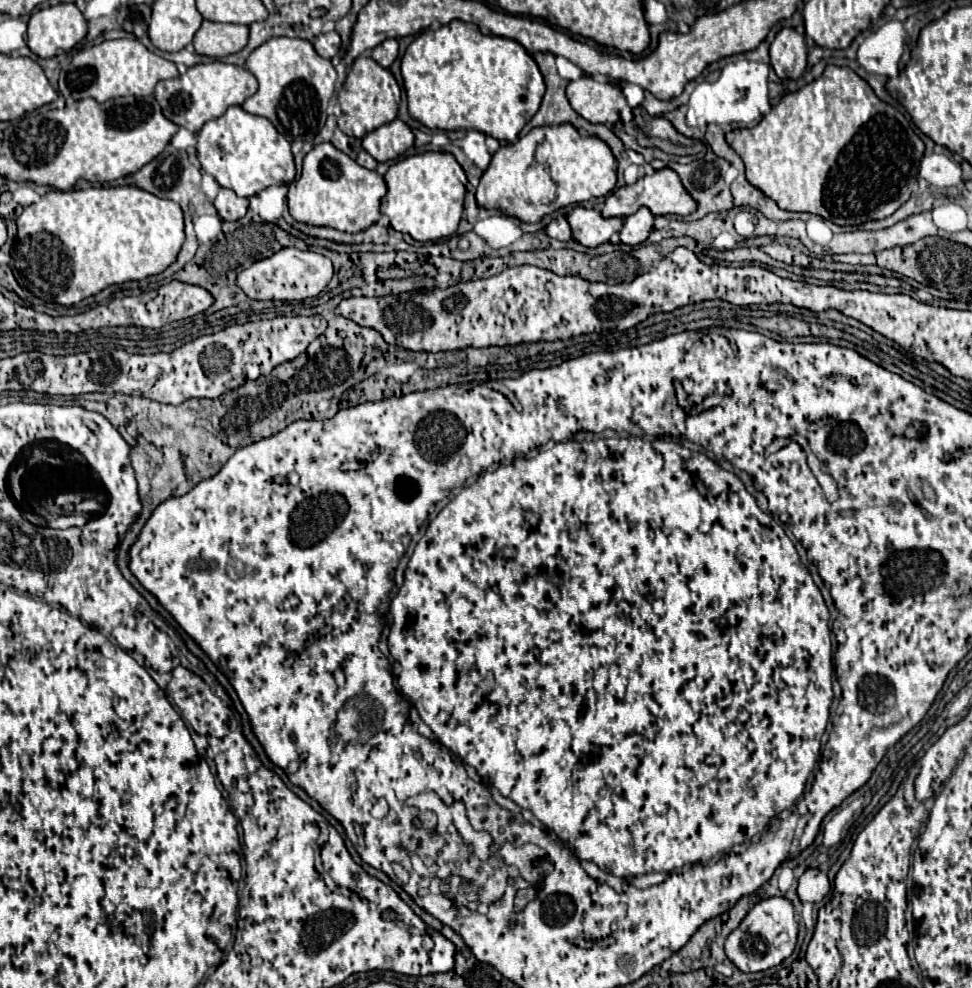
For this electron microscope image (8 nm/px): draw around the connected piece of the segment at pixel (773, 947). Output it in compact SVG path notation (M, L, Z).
M766 898L758 902L740 922L740 926L726 938L726 956L742 972L762 972L778 966L792 954L796 946L796 936L798 922L792 902L786 898Z

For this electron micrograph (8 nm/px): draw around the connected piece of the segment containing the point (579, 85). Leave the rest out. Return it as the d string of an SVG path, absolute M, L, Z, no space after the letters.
M582 76L568 84L566 96L570 106L592 124L616 124L633 120L632 109L622 90L612 82L598 82Z

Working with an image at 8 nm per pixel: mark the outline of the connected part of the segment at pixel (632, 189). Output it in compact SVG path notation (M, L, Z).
M662 168L656 170L652 176L642 176L638 178L636 184L632 186L624 186L614 190L608 198L606 204L602 208L602 216L610 218L610 216L618 216L618 218L626 218L630 214L634 214L640 206L650 208L650 212L654 212L654 216L666 216L666 214L678 214L678 216L688 216L696 210L696 202L686 194L678 174L670 168Z

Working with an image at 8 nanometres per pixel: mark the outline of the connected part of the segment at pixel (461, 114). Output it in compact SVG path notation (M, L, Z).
M452 20L438 30L424 30L402 58L402 78L410 116L430 130L478 130L496 140L512 142L538 112L544 96L544 78L522 44L504 36L484 36L476 24Z

